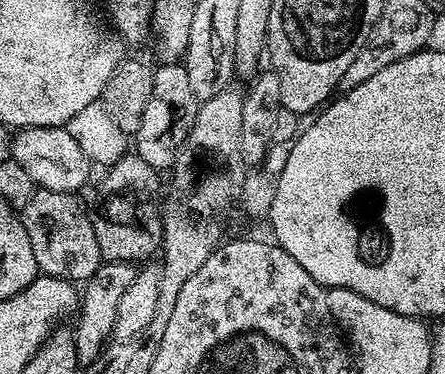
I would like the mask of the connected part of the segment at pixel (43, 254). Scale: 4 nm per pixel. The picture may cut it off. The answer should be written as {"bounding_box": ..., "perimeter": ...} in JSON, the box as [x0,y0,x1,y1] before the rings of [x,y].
{"bounding_box":[19,188,103,284],"perimeter":[[[37,188],[19,211],[23,228],[27,228],[27,240],[31,240],[31,252],[35,252],[35,264],[44,277],[84,284],[101,267],[103,259],[93,220],[79,199],[77,194]]]}

